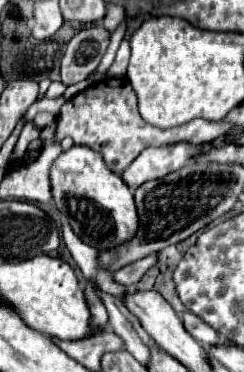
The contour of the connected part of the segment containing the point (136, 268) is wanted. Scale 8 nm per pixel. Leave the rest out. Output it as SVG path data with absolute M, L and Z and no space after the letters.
M153 254L153 256L149 256L149 258L143 258L141 262L129 264L129 266L125 266L125 268L117 270L117 272L113 274L113 280L115 280L117 284L123 284L123 286L127 286L127 288L133 288L135 282L137 282L137 278L141 278L141 276L147 272L147 268L151 268L151 266L155 264L155 260L157 260L157 254Z

